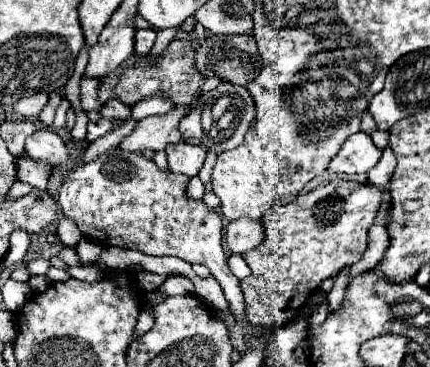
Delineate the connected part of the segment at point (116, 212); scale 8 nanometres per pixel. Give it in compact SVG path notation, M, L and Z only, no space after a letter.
M39 129L27 137L25 151L33 159L49 161L49 165L61 173L59 205L63 215L73 219L87 239L103 247L115 245L155 257L171 255L187 263L207 265L211 275L221 283L235 319L241 323L247 321L239 279L229 271L221 247L223 221L217 211L209 209L203 201L187 197L189 177L161 171L141 153L129 153L119 147L109 149L109 153L103 153L91 163L75 163L53 129Z

